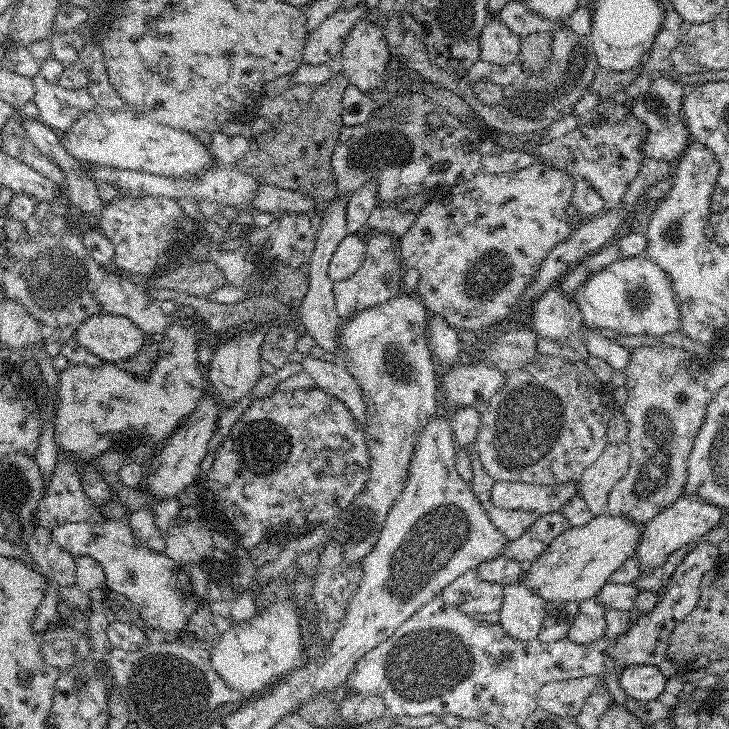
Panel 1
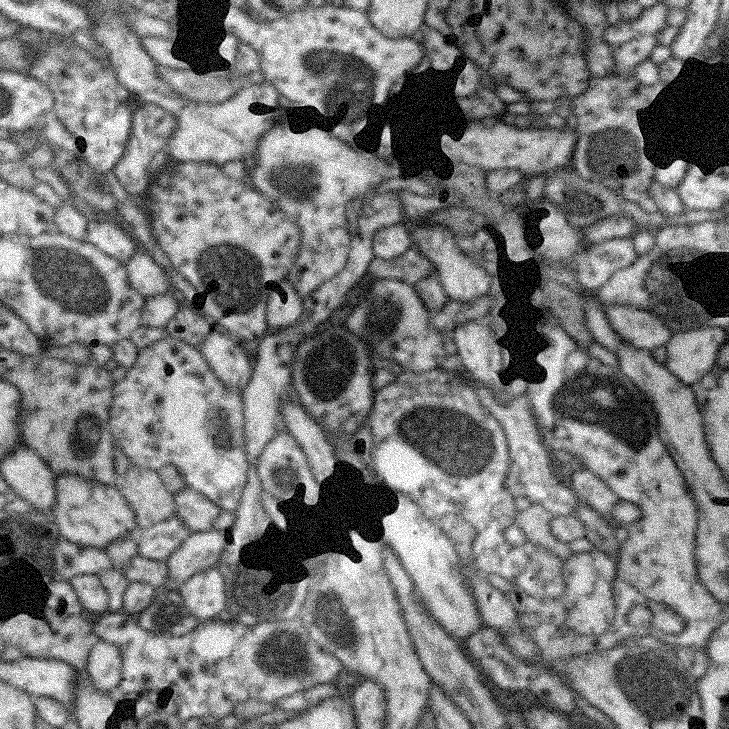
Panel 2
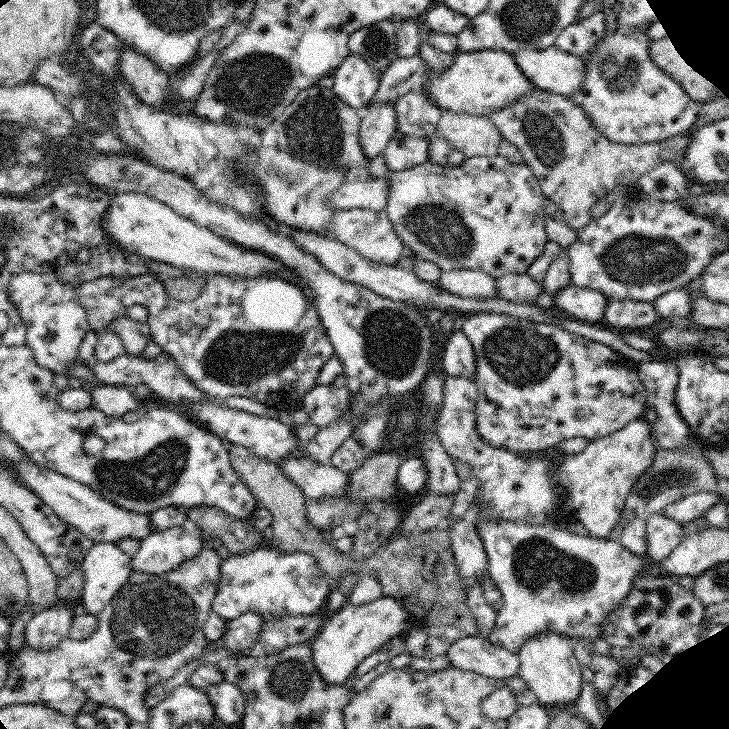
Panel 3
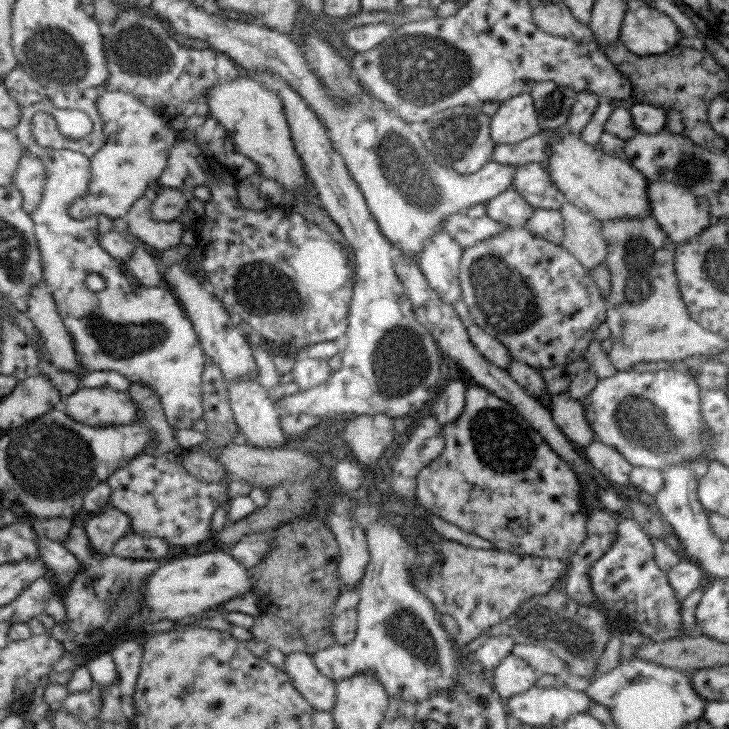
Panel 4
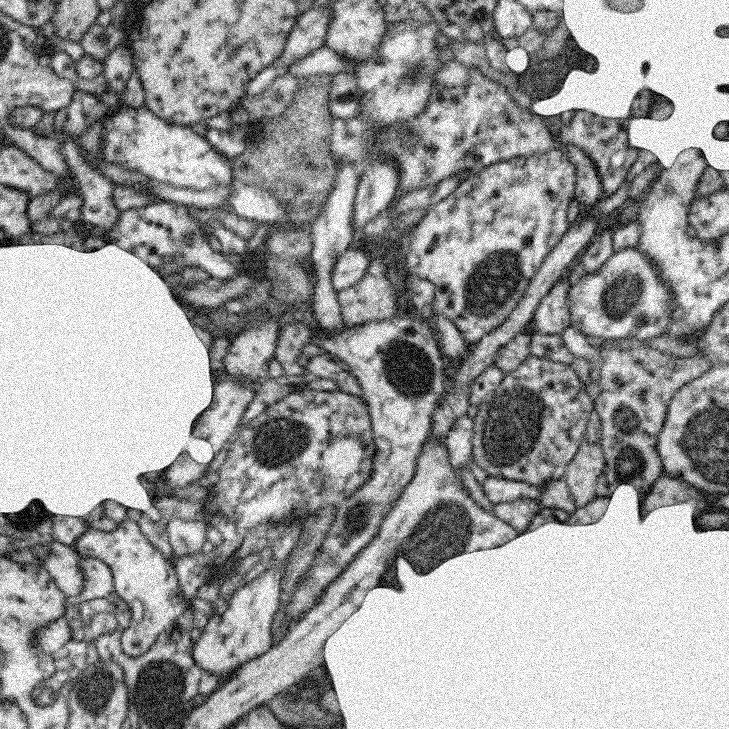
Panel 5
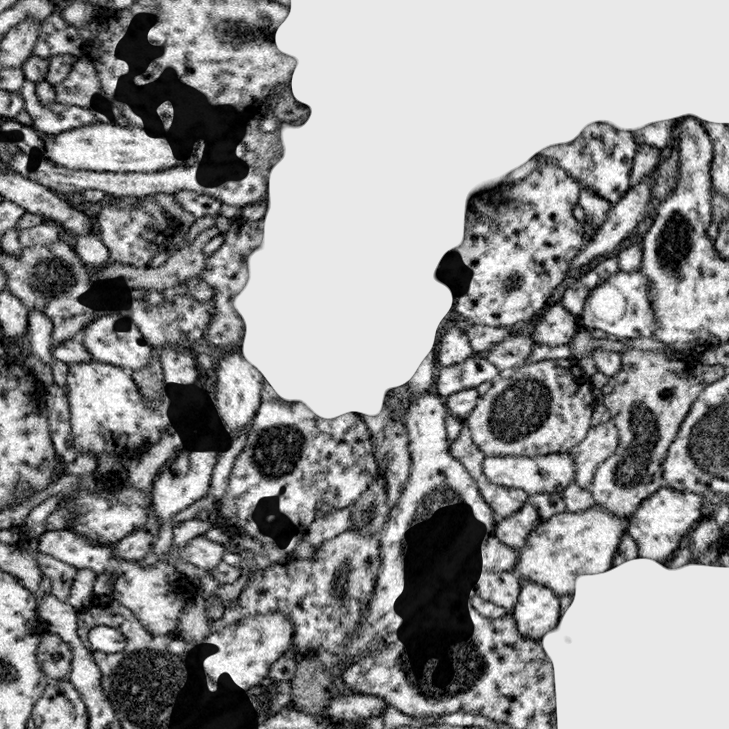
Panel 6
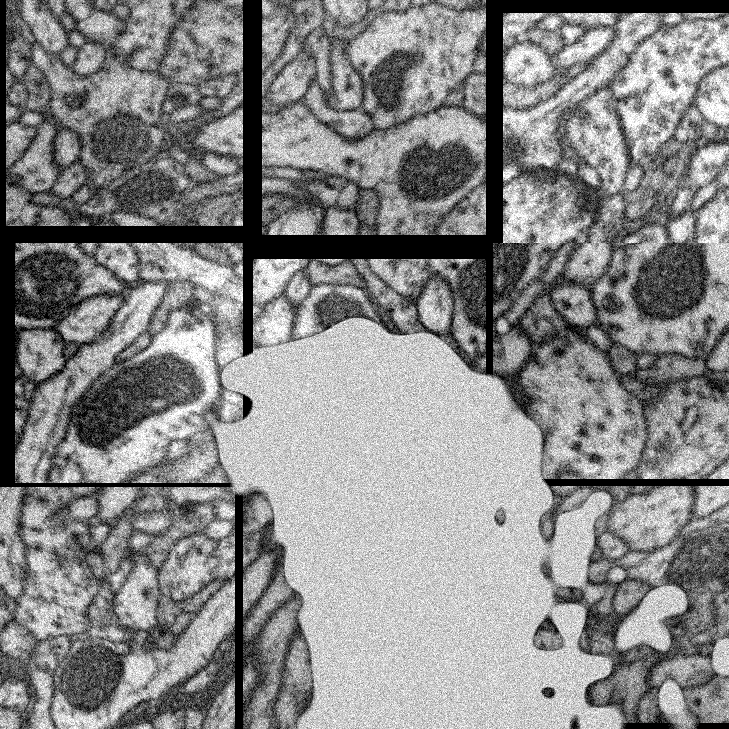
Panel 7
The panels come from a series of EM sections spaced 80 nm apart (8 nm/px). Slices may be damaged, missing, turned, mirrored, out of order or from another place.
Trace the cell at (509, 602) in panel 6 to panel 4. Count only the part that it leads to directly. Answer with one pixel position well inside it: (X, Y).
(461, 137)

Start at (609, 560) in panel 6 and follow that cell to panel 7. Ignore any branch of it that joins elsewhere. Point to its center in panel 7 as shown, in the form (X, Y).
(652, 521)

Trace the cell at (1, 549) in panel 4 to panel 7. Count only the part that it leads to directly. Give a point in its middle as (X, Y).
(37, 171)

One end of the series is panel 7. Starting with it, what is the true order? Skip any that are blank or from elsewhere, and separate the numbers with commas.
7, 2, 3, 4, 5, 1, 6

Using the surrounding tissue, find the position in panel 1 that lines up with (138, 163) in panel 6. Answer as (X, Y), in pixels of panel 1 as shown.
(147, 159)

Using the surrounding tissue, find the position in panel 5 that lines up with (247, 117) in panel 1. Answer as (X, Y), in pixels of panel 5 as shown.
(242, 114)

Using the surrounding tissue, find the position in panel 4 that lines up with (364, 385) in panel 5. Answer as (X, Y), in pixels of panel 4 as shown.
(350, 346)

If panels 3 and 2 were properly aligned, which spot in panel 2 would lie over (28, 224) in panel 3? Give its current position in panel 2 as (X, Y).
(550, 677)

